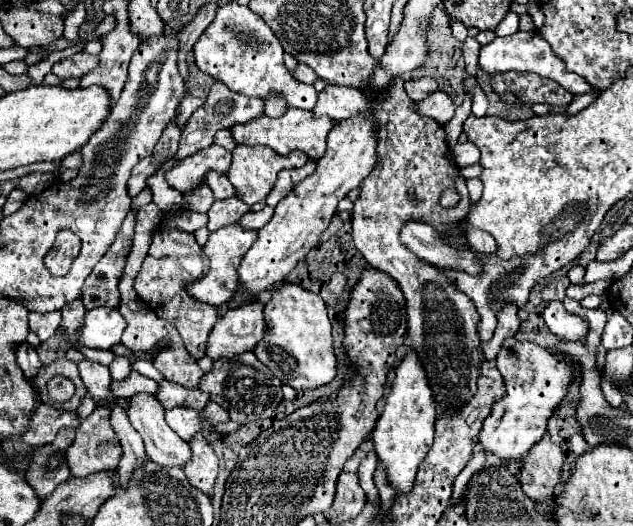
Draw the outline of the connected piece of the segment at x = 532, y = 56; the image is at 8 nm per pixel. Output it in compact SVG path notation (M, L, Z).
M517 31L511 37L497 37L493 43L489 43L485 49L481 49L481 57L485 57L485 61L479 61L479 67L487 73L487 75L495 75L495 73L507 73L507 71L519 71L519 73L537 73L541 77L549 77L555 79L559 85L563 85L567 91L581 95L591 91L591 85L575 73L565 71L565 61L559 59L553 51L551 45L547 41L543 41L543 37L539 35L539 31Z

